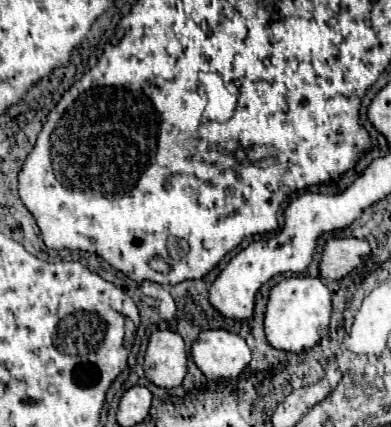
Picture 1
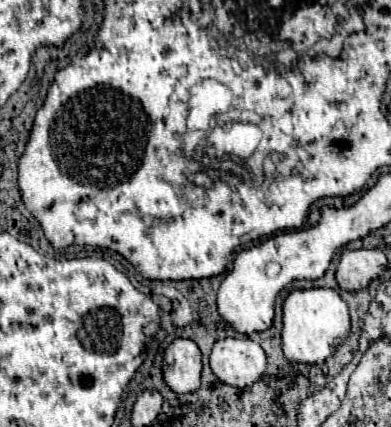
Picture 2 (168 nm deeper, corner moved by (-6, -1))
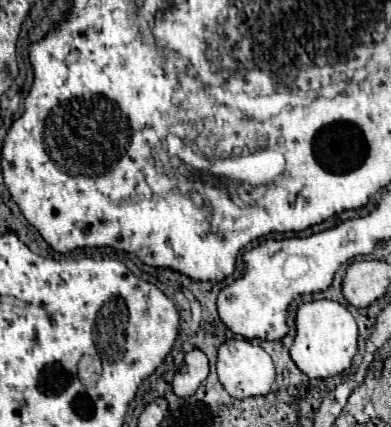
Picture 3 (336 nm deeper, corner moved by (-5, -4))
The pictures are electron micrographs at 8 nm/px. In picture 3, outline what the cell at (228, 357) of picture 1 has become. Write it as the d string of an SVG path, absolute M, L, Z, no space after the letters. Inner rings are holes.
M231 339L219 347L217 373L219 373L221 385L227 389L227 393L237 399L267 395L267 393L271 393L271 385L275 381L275 365L273 365L271 357L263 351L263 347L259 347L257 343L247 341L247 339Z

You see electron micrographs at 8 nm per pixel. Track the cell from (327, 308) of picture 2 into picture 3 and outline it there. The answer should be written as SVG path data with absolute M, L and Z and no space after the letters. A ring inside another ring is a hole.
M327 299L303 303L297 309L297 335L291 347L291 359L305 375L313 379L335 377L351 367L357 353L357 339L357 323L341 303Z

